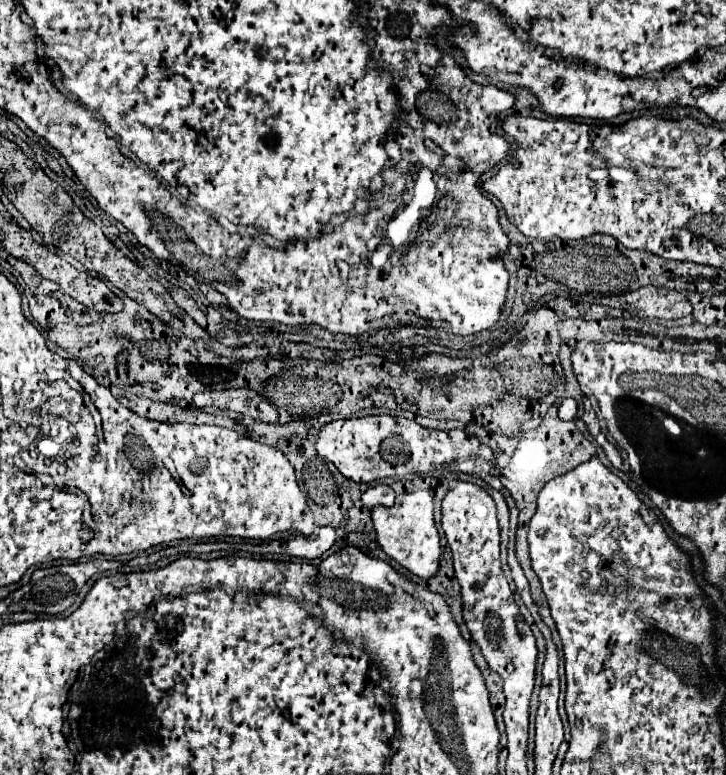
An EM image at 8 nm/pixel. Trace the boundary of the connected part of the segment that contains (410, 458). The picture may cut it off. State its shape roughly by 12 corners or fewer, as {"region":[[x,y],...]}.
{"region":[[404,417],[326,423],[316,451],[350,481],[496,475],[492,449]]}

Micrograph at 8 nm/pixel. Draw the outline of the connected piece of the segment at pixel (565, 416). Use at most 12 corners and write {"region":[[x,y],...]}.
{"region":[[564,399],[558,407],[562,421],[572,421],[578,413],[574,399]]}

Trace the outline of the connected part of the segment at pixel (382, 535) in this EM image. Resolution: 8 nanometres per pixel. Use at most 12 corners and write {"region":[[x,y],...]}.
{"region":[[428,491],[374,507],[384,553],[430,579],[440,537]]}

